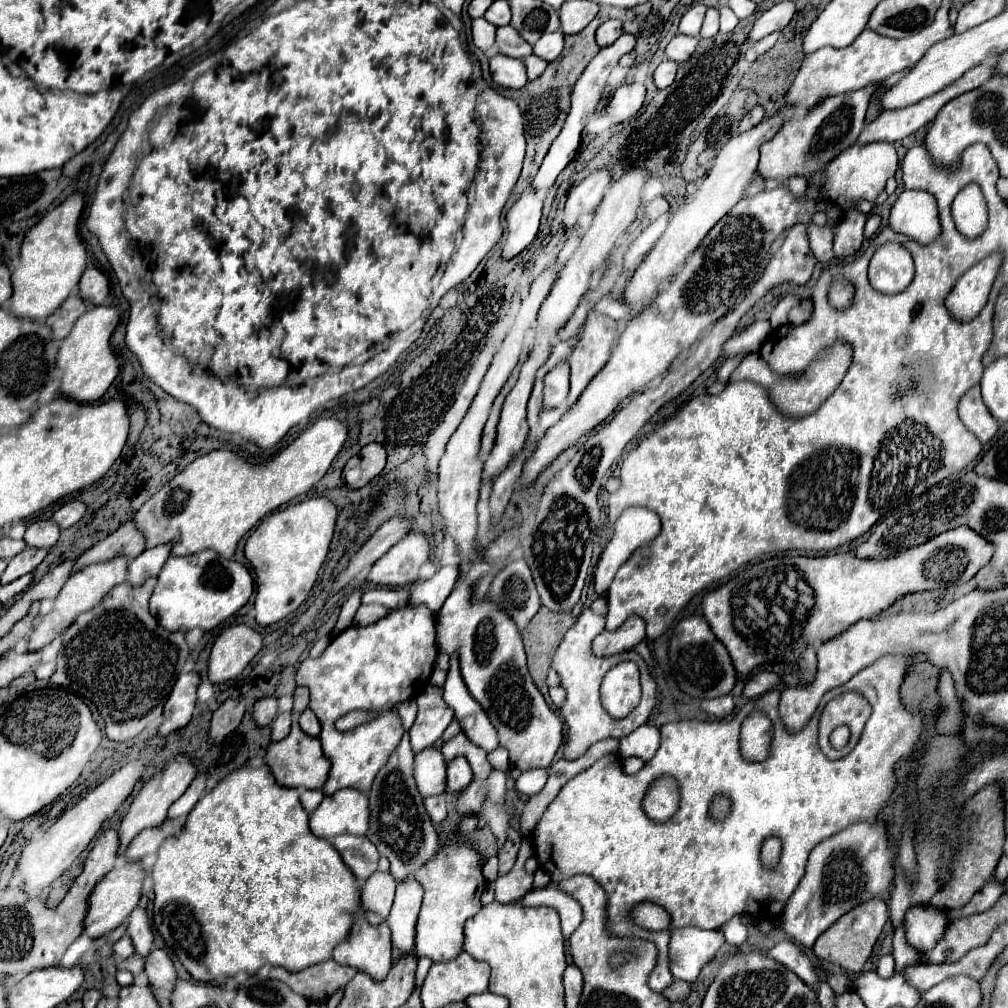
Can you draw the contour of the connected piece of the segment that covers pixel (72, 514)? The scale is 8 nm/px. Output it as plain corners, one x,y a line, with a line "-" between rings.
70,500
70,502
62,504
62,506
54,512
52,518
56,520
56,524
58,524
60,528
70,528
70,526
74,526
74,524
84,516
84,512
86,512
84,502
80,502
80,500

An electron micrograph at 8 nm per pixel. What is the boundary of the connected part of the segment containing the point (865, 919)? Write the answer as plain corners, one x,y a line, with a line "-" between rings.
872,898
870,902
862,902
860,906
846,912
838,922
834,922
824,934
820,934
820,938
814,944
814,954
822,960
838,964
846,972
862,972
886,920
888,920
888,908
882,900

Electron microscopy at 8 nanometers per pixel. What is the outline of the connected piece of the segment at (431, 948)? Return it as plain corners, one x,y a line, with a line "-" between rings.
456,842
452,846
442,844
440,850
414,874
414,880
424,888
424,902
420,910
420,930
416,932
414,954
418,958
430,958
432,962
446,962
462,952
464,922
472,918
482,906
480,896
486,890
482,878
484,856
478,854
474,844

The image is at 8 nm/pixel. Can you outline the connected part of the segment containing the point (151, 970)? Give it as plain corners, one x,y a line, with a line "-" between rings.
152,950
146,956
144,972
150,980
150,986
156,990
162,990
162,992
172,992
178,982
174,964
172,964
170,956
166,954
166,950

